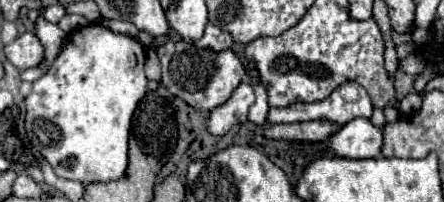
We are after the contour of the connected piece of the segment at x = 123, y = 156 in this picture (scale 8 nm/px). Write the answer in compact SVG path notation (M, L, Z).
M86 25L68 33L62 53L54 65L32 83L32 93L26 97L26 135L58 177L88 185L96 181L114 181L126 173L130 121L148 83L144 61L146 51L140 41L112 33L102 25Z

